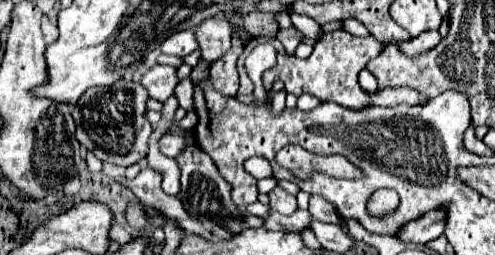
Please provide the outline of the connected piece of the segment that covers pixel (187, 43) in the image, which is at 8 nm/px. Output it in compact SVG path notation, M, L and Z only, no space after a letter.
M192 29L188 31L178 31L174 35L170 35L162 45L160 49L168 55L176 55L176 57L184 57L184 55L190 55L192 51L200 49L198 45L198 39L196 39L196 33Z

